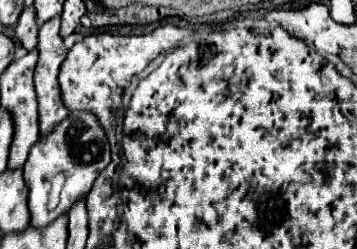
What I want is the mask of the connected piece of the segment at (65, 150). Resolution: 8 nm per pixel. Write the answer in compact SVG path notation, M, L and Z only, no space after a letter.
M72 111L48 135L32 145L24 163L24 179L28 185L28 207L34 227L46 227L66 213L82 195L92 189L94 179L110 163L110 143L98 117L90 111Z

